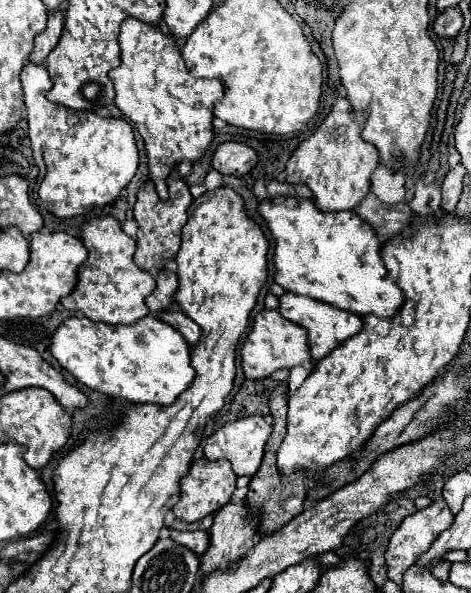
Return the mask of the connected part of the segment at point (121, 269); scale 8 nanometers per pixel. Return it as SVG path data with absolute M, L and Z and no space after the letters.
M112 217L92 219L82 225L82 241L88 249L88 261L78 269L78 285L76 289L64 297L60 303L68 311L76 311L92 321L106 323L138 323L148 315L144 299L154 293L156 281L150 273L138 269L132 261L136 251L136 241L128 237L120 223Z

